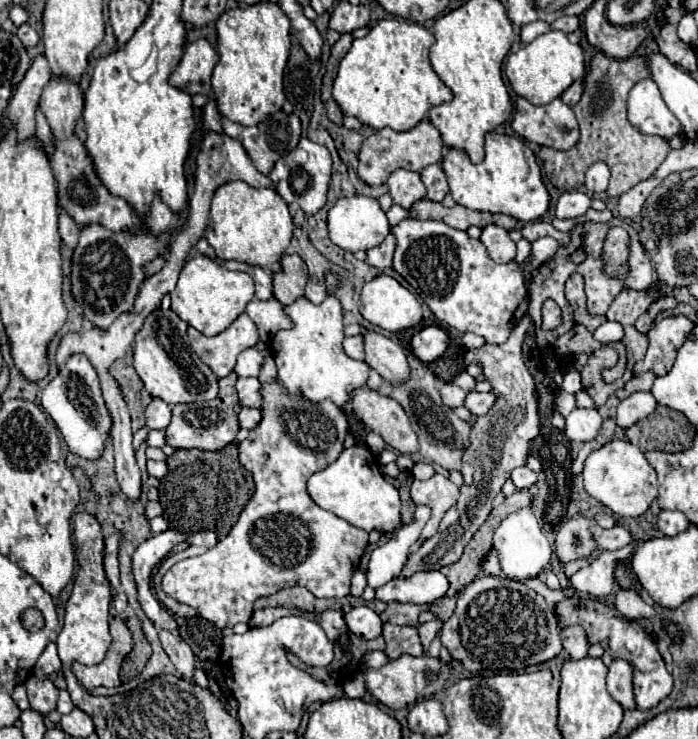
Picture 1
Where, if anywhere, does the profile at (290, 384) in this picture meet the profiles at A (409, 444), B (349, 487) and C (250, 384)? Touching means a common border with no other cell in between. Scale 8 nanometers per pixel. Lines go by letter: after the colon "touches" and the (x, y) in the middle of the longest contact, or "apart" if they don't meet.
A: touches (353, 391)
B: apart
C: apart

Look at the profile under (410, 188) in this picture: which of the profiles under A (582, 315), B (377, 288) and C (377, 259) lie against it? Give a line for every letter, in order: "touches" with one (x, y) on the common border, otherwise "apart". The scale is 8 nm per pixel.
A: apart
B: apart
C: apart

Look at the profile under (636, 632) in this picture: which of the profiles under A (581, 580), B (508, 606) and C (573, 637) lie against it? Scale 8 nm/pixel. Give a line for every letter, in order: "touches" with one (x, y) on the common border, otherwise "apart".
A: touches (586, 596)
B: touches (557, 620)
C: touches (582, 628)

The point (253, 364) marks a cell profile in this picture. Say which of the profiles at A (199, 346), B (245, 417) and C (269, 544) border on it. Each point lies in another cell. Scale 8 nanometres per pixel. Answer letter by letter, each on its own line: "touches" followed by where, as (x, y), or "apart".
A: touches (239, 354)
B: apart
C: touches (263, 359)

